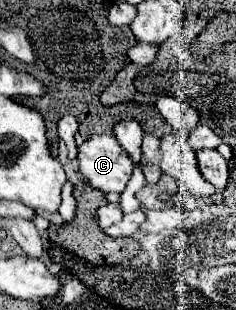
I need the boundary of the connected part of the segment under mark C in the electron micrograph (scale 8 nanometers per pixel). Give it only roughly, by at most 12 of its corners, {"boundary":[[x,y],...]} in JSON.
{"boundary":[[114,135],[78,147],[78,171],[102,193],[122,193],[132,159]]}

